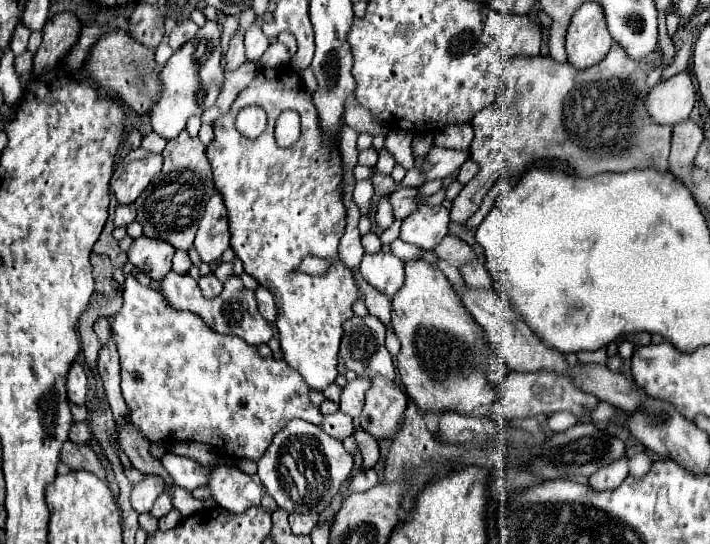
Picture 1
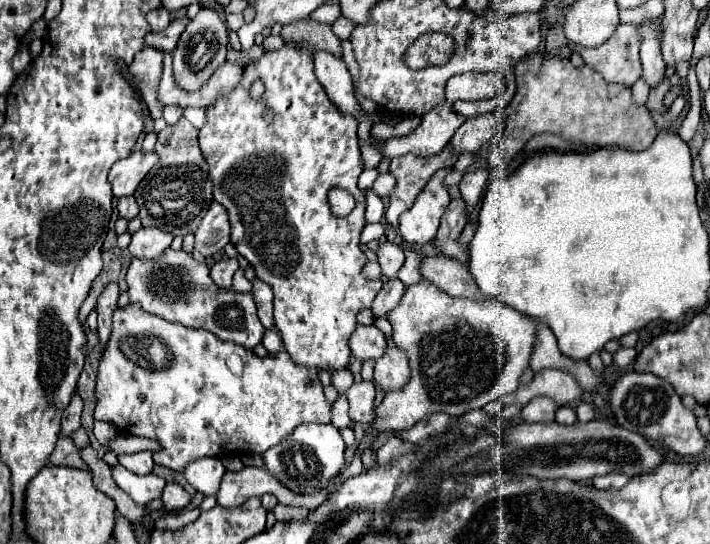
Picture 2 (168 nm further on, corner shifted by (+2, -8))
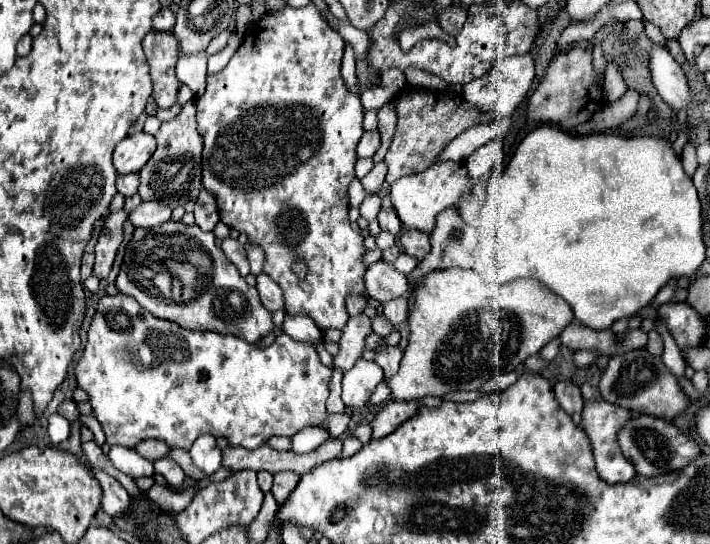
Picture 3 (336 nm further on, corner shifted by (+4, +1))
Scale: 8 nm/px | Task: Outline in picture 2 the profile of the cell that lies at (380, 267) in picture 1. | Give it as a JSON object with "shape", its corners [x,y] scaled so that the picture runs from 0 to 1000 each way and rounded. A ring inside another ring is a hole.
{"shape":[[[542,445],[531,460],[531,482],[537,489],[537,507],[539,511],[559,511],[559,500],[568,489],[568,478],[570,478],[568,463],[554,445]]]}

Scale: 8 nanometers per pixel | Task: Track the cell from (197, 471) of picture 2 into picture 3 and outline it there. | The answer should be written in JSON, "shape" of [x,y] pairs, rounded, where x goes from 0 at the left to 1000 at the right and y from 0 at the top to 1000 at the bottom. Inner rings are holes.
{"shape":[[[283,800],[269,822],[269,840],[272,851],[292,873],[300,873],[311,858],[311,825],[306,822],[300,800]]]}

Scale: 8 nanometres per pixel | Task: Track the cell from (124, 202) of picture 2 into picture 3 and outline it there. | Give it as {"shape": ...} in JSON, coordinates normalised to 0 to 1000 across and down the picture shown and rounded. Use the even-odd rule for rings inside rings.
{"shape":[[[179,318],[179,322],[168,322],[165,325],[165,351],[176,362],[185,362],[193,355],[196,344],[196,322],[193,318]]]}

